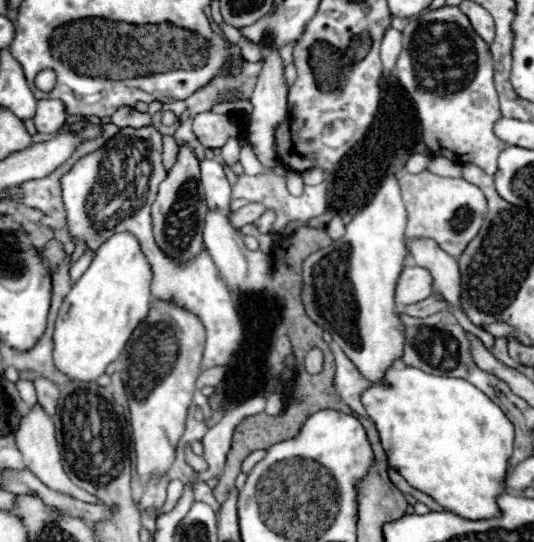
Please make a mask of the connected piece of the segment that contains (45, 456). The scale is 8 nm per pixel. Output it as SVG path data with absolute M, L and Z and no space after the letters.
M36 404L20 422L20 428L16 432L16 444L24 456L24 464L26 468L38 476L38 480L42 480L50 490L54 492L60 492L60 494L66 494L66 496L72 496L76 500L84 500L84 502L94 502L94 498L84 492L82 488L78 488L64 472L62 468L62 462L60 462L60 448L58 448L58 442L56 442L56 436L54 436L54 422L52 418L40 408L40 404Z

